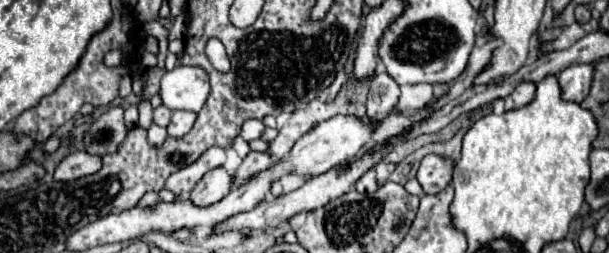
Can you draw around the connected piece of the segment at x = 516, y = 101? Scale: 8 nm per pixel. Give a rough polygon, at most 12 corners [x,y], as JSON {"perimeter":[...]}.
{"perimeter":[[522,82],[504,98],[506,110],[522,108],[534,100],[536,86]]}

